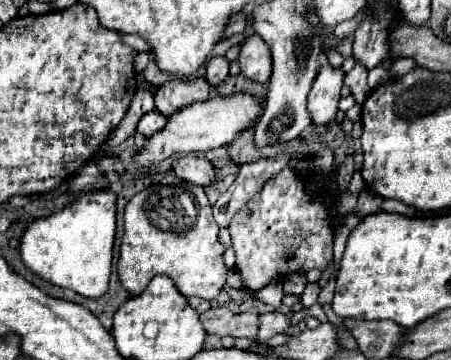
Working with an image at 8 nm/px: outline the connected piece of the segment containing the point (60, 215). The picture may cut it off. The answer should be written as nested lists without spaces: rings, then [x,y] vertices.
[[[110,190],[90,192],[90,194],[82,194],[82,198],[76,198],[64,210],[32,222],[20,238],[20,256],[24,266],[30,268],[40,278],[52,282],[54,286],[70,288],[86,298],[102,296],[108,288],[110,266],[112,266],[112,246],[114,246],[114,234],[116,234],[116,204],[114,202],[116,202],[116,196]]]

